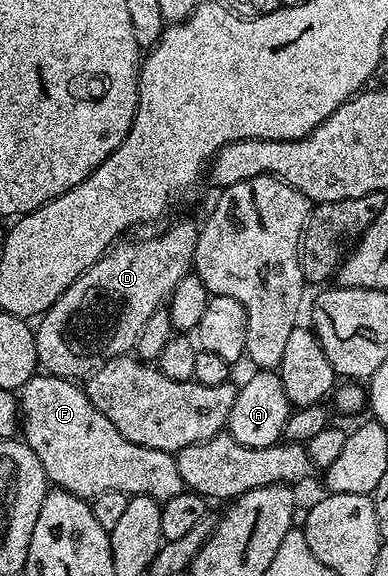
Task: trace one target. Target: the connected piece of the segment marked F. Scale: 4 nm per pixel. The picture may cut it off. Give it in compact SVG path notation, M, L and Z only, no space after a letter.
M35 375L30 378L27 385L23 385L20 390L20 429L24 434L24 440L26 445L36 455L36 459L40 459L40 463L44 467L46 472L46 480L51 486L64 489L68 493L74 493L76 496L83 499L93 499L96 495L100 495L106 489L112 491L120 491L127 495L137 495L139 497L151 497L153 501L159 503L172 499L172 495L183 492L184 486L180 479L180 471L178 470L177 460L171 454L164 451L156 451L155 449L149 449L148 447L140 447L136 443L132 443L128 439L124 439L124 435L120 435L120 431L116 431L114 424L106 418L100 410L95 407L88 398L86 398L85 392L81 388L78 389L73 380L64 377L51 377L49 375Z

